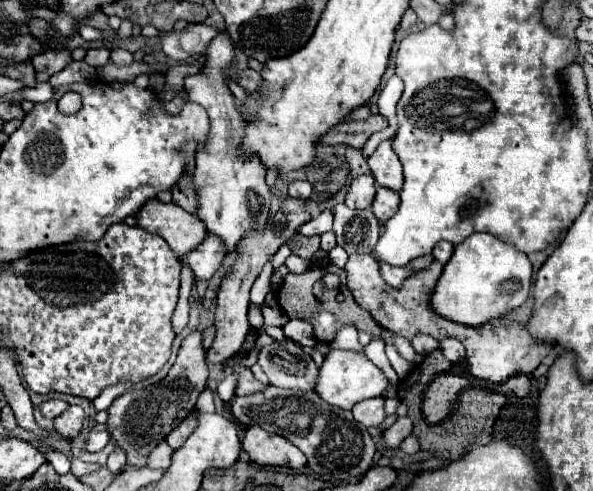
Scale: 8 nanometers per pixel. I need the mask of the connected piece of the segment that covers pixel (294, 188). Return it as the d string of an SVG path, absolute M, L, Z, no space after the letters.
M295 180L289 184L289 196L291 198L311 198L313 196L313 186L307 180Z

